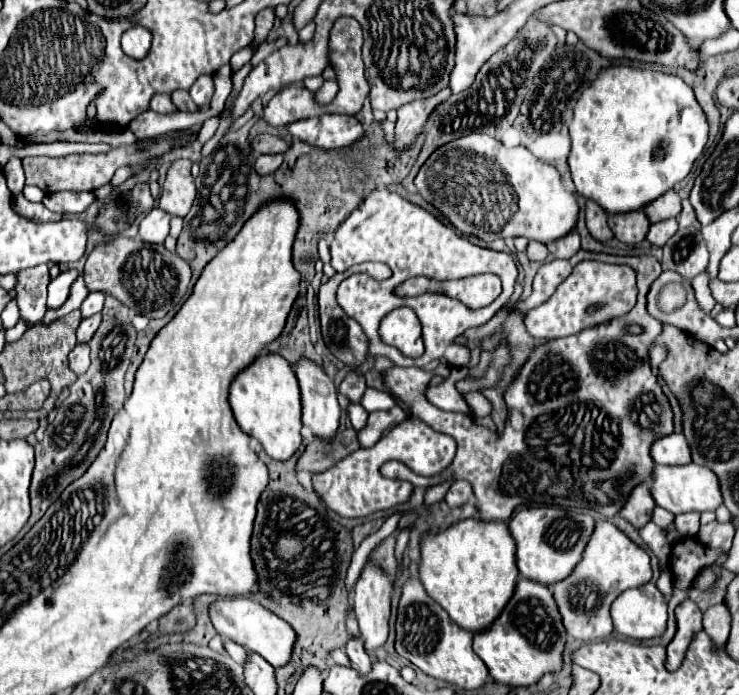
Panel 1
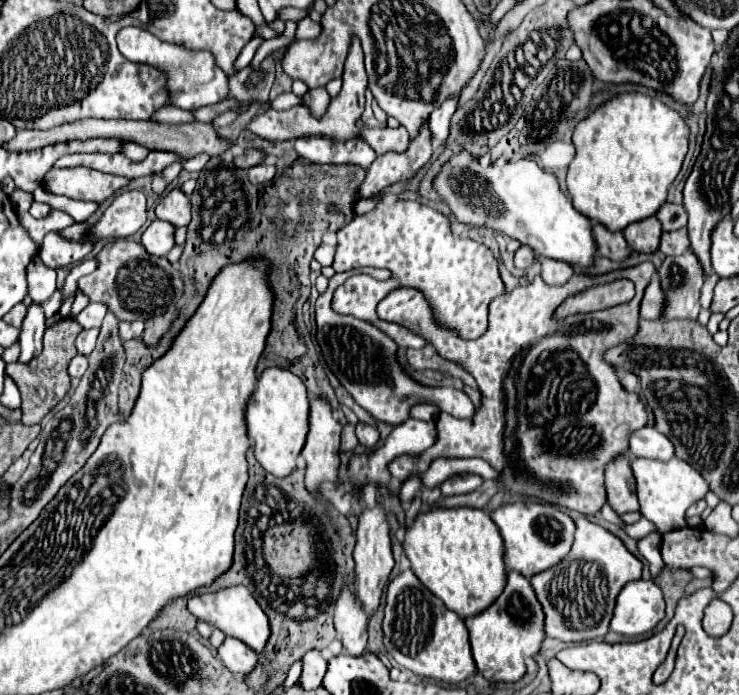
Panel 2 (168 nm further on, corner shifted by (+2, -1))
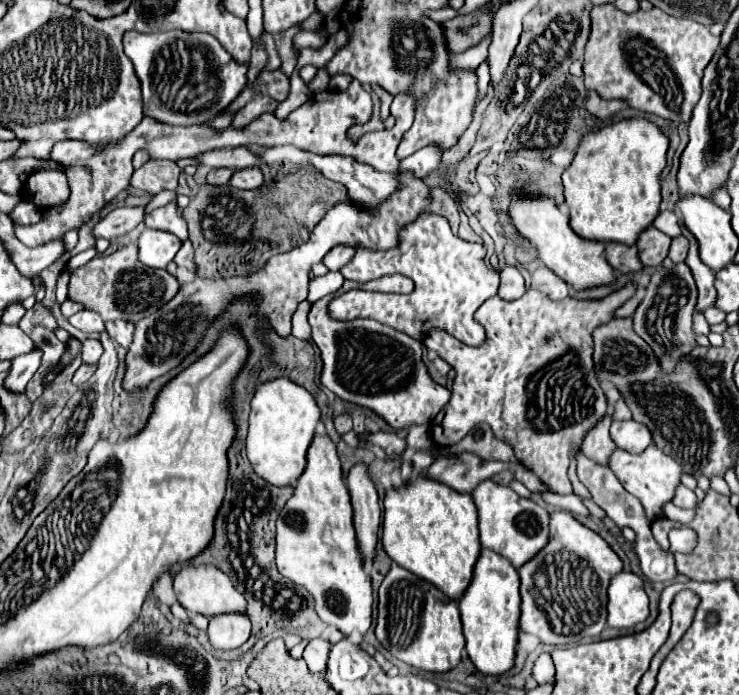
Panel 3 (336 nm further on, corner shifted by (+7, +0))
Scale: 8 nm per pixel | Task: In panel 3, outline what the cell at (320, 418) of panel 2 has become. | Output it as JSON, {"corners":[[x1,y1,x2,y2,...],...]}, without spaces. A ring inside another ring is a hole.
{"corners":[[316,435,310,449,308,449,308,465,306,465,306,471,302,473,302,477,298,479,296,487,294,487,294,495,288,499,288,503,284,505,284,509,278,513,278,519,276,519,276,567,278,571,290,579,292,583,304,587,312,597,314,597,314,609,318,613,318,617,328,623,328,625,334,625,336,629,340,629,346,637,358,637,358,635,364,635,372,623,372,577,364,571,364,559,362,559,362,553,358,549,358,539,356,539,356,531,354,531,354,523,352,523,352,505,350,505,350,495,348,495,348,487,342,479,342,469,340,469,340,459,336,455,336,445,328,439,328,435]]}

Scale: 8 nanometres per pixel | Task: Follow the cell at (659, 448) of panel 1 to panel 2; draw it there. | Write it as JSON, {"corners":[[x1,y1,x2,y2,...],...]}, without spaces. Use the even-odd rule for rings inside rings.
{"corners":[[645,426,631,434,629,452,635,458,653,458,653,460,671,460,675,456,673,444,667,436,657,432,653,426]]}

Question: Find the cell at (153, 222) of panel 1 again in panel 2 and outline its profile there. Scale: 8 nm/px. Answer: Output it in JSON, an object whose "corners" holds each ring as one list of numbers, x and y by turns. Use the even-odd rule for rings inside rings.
{"corners":[[153,220,147,230,143,232,143,246,149,254,155,254,155,256,165,256,175,240,173,240,173,232,175,232,175,226,171,226,169,222,165,220]]}

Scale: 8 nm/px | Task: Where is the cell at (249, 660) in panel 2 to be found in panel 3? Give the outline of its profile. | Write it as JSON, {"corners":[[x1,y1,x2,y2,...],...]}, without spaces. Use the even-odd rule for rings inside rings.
{"corners":[[214,615,208,623,208,637,216,649,236,649,250,637,248,615]]}

